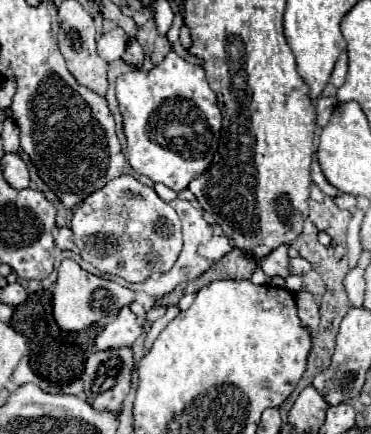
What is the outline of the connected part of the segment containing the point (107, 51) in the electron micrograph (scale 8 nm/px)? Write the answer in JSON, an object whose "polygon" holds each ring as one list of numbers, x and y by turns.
{"polygon":[[115,28,107,34,103,34,97,42,97,52,101,58,105,58,107,62,115,62,123,56,123,52,129,46,129,38,127,32,123,28]]}

